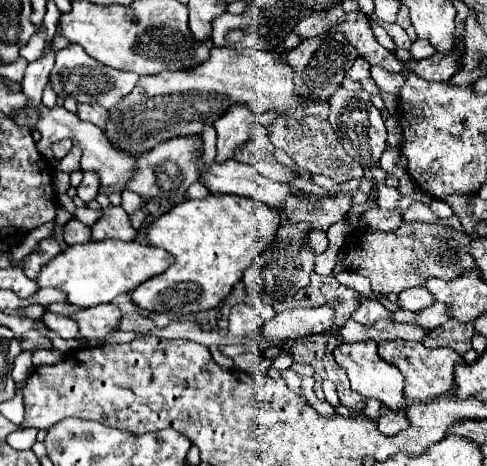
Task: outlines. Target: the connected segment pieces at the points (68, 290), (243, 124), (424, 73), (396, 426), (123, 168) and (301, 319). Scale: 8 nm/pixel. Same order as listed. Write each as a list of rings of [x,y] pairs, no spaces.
[[[104,240],[104,242],[86,242],[86,244],[74,244],[74,246],[68,246],[66,250],[62,250],[58,254],[58,258],[52,258],[46,266],[42,266],[38,278],[34,280],[40,288],[58,288],[66,294],[66,300],[68,304],[74,304],[74,306],[80,306],[80,308],[90,308],[90,306],[98,306],[100,302],[94,302],[94,300],[114,300],[116,296],[120,294],[126,294],[130,292],[134,286],[146,282],[148,278],[152,276],[158,276],[162,274],[168,266],[172,266],[172,260],[174,256],[168,254],[166,250],[162,248],[154,248],[154,246],[148,246],[148,244],[140,244],[140,242],[118,242],[118,240]]]
[[[236,104],[226,112],[214,128],[218,132],[218,156],[216,162],[226,162],[250,140],[250,126],[256,122],[256,114],[246,104]]]
[[[454,50],[452,54],[446,54],[446,56],[432,54],[432,56],[428,56],[420,62],[408,60],[404,64],[410,72],[416,72],[420,78],[426,78],[426,80],[432,80],[432,82],[448,82],[458,72],[456,58],[458,58],[458,52]]]
[[[386,406],[380,408],[380,418],[378,418],[378,430],[386,436],[394,436],[398,434],[400,430],[404,430],[408,426],[408,418],[406,418],[406,412],[404,410],[388,410]]]
[[[44,104],[38,106],[38,122],[34,126],[36,132],[40,132],[40,142],[38,142],[38,152],[42,154],[42,158],[50,160],[52,158],[52,150],[50,150],[50,144],[56,142],[56,140],[62,140],[62,138],[70,138],[74,146],[78,146],[82,150],[82,170],[94,170],[100,174],[102,178],[102,186],[100,186],[100,192],[110,196],[112,192],[122,192],[124,190],[124,184],[126,184],[126,178],[130,178],[130,174],[134,172],[134,162],[136,158],[130,156],[130,154],[122,154],[122,150],[110,146],[110,142],[106,142],[102,130],[90,122],[82,122],[74,112],[68,112],[64,106],[54,106],[54,108],[48,108]]]
[[[330,306],[294,308],[276,314],[270,322],[266,322],[266,326],[258,332],[258,336],[298,340],[310,334],[326,332],[332,328],[332,324],[334,324],[334,310]]]

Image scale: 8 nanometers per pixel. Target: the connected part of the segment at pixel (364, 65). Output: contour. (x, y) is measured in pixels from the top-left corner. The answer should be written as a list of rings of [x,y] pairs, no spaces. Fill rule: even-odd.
[[[356,58],[356,62],[354,62],[354,66],[348,70],[348,74],[346,74],[350,80],[356,82],[362,82],[365,79],[371,78],[370,76],[370,66],[368,66],[368,62],[364,62],[364,58]]]

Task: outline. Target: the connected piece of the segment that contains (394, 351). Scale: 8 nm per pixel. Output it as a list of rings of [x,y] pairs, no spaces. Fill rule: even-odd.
[[[386,340],[378,344],[378,354],[388,362],[394,364],[404,376],[404,396],[414,402],[428,402],[430,398],[438,398],[448,394],[454,388],[454,364],[462,362],[462,358],[448,346],[444,348],[426,348],[422,342],[412,340]]]

